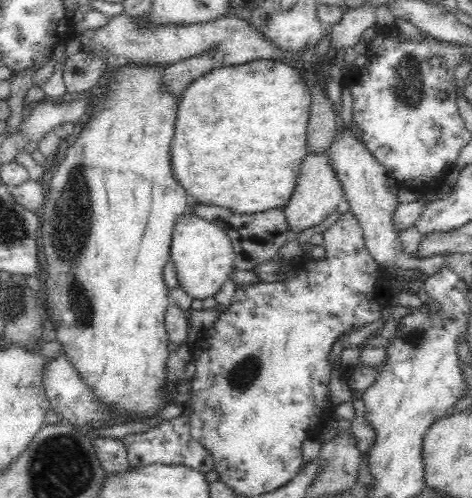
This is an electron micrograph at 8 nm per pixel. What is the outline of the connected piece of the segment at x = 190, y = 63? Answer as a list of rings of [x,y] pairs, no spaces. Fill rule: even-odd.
[[[212,46],[210,50],[204,50],[202,54],[196,54],[196,56],[167,65],[163,70],[165,88],[173,94],[181,95],[198,76],[210,72],[217,65],[213,59],[214,51],[215,46]]]

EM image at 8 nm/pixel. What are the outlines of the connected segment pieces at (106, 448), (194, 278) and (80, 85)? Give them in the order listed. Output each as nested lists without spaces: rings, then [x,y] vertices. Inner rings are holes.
[[[96,436],[93,440],[96,456],[108,475],[117,475],[132,469],[122,439]]]
[[[191,211],[182,215],[175,224],[171,238],[170,260],[176,265],[179,285],[194,299],[201,301],[214,296],[228,280],[234,268],[234,248],[226,231],[203,216]]]
[[[78,51],[64,61],[62,78],[67,96],[82,95],[90,90],[104,74],[108,72],[106,61],[90,54]]]

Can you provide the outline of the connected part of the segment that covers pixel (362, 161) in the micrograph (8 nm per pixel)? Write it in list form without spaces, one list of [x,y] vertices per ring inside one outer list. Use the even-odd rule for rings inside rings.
[[[340,122],[338,134],[330,146],[330,165],[336,171],[344,190],[345,199],[361,224],[366,249],[380,267],[396,267],[398,269],[418,269],[424,275],[432,275],[446,264],[448,254],[433,255],[432,257],[417,259],[404,251],[399,233],[395,229],[393,216],[398,206],[398,194],[388,190],[390,176],[386,168],[366,151],[363,142],[358,142],[354,132]]]

